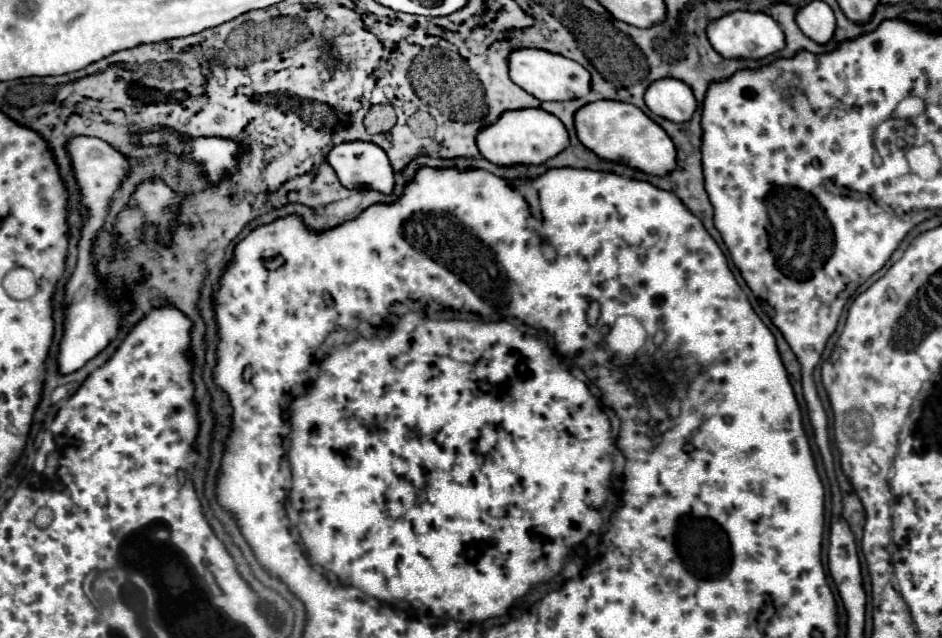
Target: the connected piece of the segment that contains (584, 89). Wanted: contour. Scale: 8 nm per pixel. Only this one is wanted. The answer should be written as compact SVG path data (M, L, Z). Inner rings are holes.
M514 50L510 54L510 78L528 94L536 96L538 100L548 102L564 102L582 98L590 92L590 72L574 60L568 60L558 54L550 54L546 50Z

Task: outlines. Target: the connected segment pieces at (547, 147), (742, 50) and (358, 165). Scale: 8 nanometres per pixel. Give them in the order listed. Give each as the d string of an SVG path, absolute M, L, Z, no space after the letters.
M528 108L504 112L500 120L478 134L478 148L486 160L496 166L514 166L514 164L544 164L552 156L558 156L568 146L568 130L560 120L544 110Z
M732 12L720 20L708 24L708 40L716 52L724 58L742 58L742 60L762 60L770 54L776 54L784 48L782 28L762 12Z
M358 140L358 142L338 144L330 150L328 162L336 170L342 186L346 186L346 188L368 188L368 190L376 190L382 194L392 194L392 190L394 190L396 178L394 178L392 164L386 156L386 152L372 142L360 142Z

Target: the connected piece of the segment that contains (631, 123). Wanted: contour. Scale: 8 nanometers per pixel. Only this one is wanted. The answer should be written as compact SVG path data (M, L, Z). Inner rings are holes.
M612 100L592 102L576 112L576 132L580 142L604 160L622 162L652 176L668 176L676 168L676 148L668 134L632 104Z

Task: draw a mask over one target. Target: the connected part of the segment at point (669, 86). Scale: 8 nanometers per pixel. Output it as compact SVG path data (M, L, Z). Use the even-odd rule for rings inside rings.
M664 78L648 86L644 100L652 114L676 124L688 122L698 106L692 90L684 82L674 78Z

